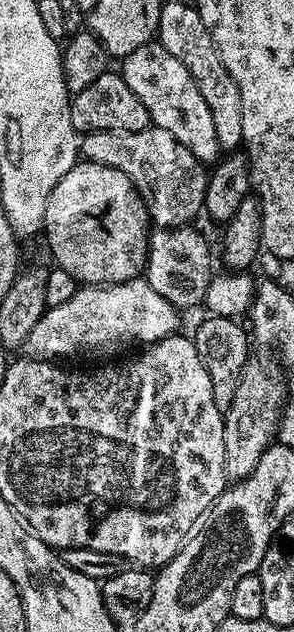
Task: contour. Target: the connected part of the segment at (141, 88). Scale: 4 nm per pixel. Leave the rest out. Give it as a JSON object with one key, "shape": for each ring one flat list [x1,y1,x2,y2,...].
{"shape":[[151,41,140,45,140,49,132,49,121,60,120,74,122,80,144,101,144,109,148,109,150,121,154,127,164,129,184,149,201,159,203,164,210,165,219,158,220,148,216,141,216,124,212,121,212,109,208,109,208,101,204,101,200,89,196,89,196,81,192,81,192,73,168,53,162,44]]}

